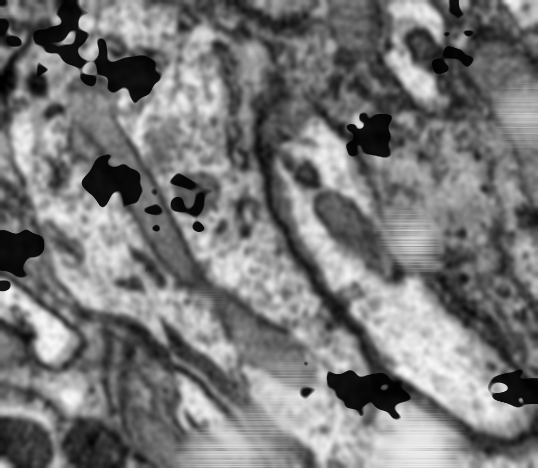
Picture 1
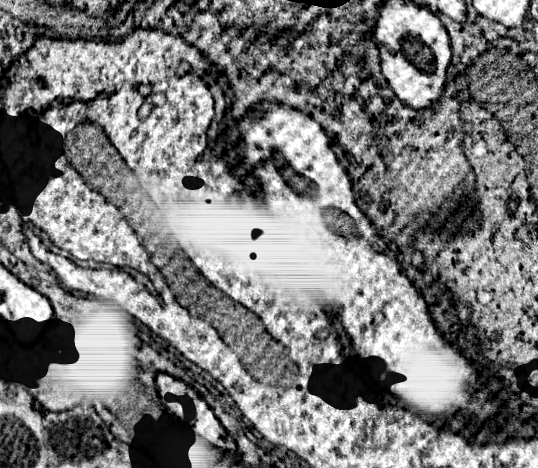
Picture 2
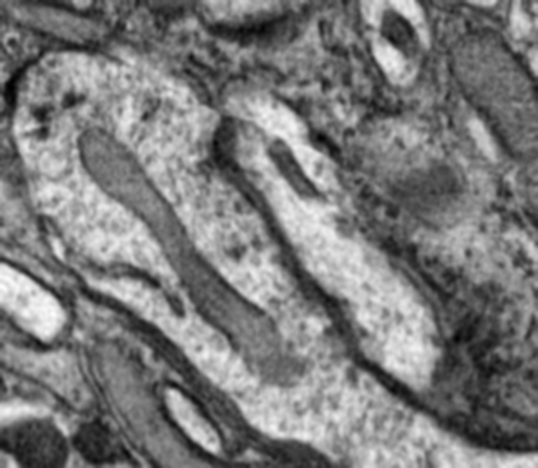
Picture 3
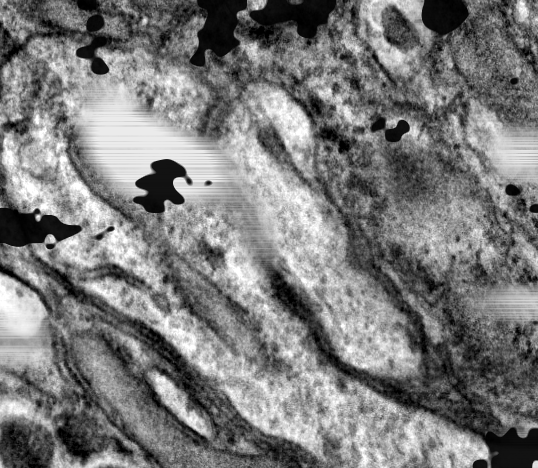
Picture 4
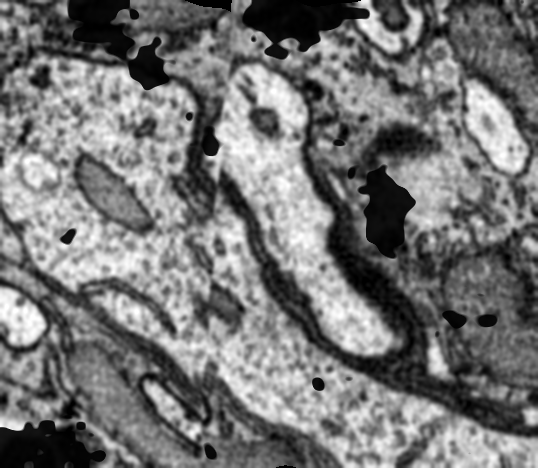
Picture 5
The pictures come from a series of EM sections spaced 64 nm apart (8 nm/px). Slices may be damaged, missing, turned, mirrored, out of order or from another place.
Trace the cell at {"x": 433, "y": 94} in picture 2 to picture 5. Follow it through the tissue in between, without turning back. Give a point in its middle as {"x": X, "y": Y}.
{"x": 387, "y": 10}

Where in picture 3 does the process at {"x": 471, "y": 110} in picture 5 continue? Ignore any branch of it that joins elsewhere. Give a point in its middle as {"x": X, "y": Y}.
{"x": 474, "y": 129}

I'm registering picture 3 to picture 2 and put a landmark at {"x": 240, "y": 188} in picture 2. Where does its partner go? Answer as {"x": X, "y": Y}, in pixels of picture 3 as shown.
{"x": 250, "y": 194}

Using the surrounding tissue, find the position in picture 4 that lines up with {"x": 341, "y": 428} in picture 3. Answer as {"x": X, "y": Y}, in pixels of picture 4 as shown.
{"x": 331, "y": 433}

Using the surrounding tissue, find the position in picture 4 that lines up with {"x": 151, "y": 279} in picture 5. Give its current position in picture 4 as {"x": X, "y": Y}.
{"x": 151, "y": 267}

